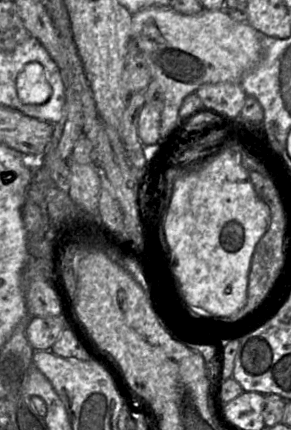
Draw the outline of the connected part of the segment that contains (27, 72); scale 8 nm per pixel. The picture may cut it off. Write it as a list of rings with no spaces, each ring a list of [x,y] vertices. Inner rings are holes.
[[[38,62],[24,66],[16,79],[19,99],[25,104],[43,104],[52,95],[52,87],[46,79],[44,67]]]

